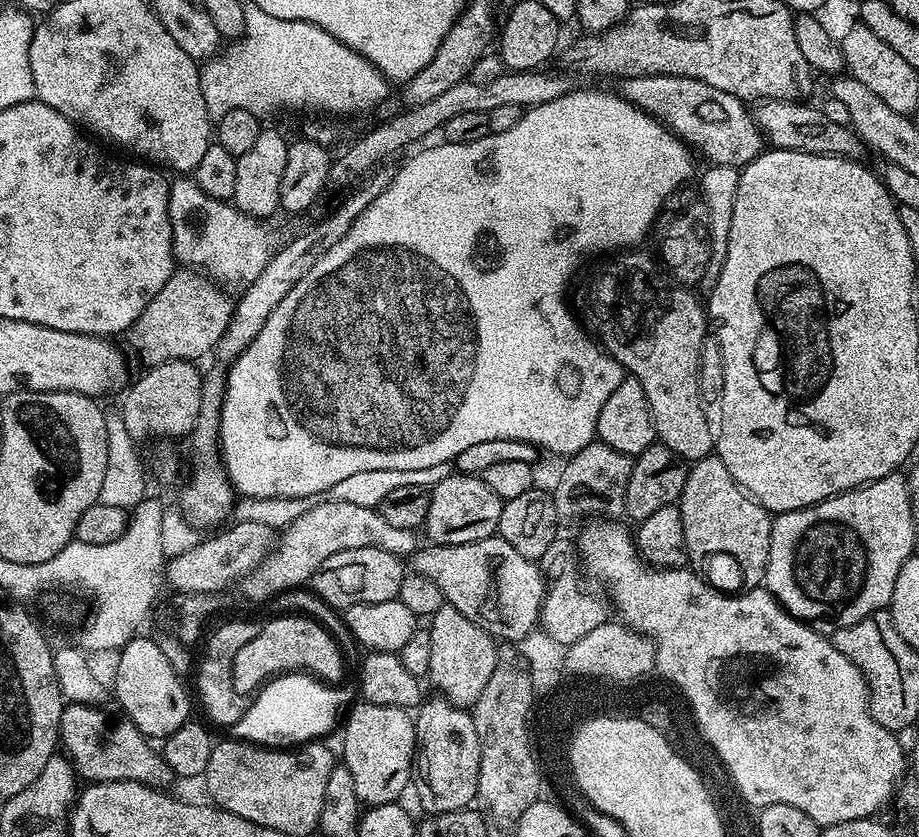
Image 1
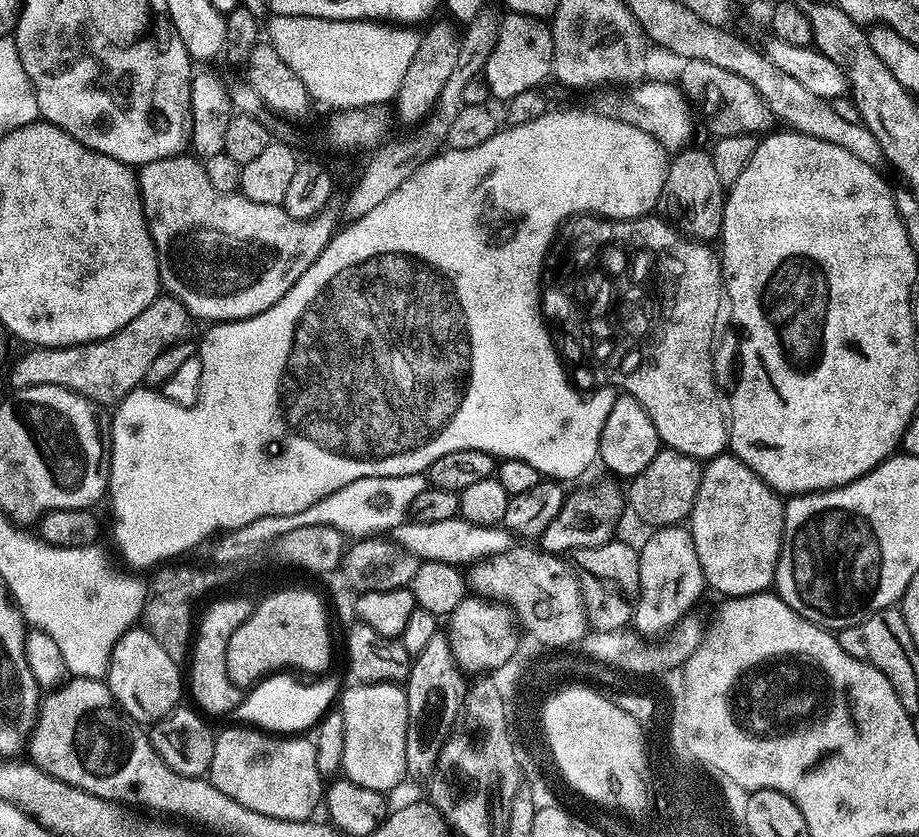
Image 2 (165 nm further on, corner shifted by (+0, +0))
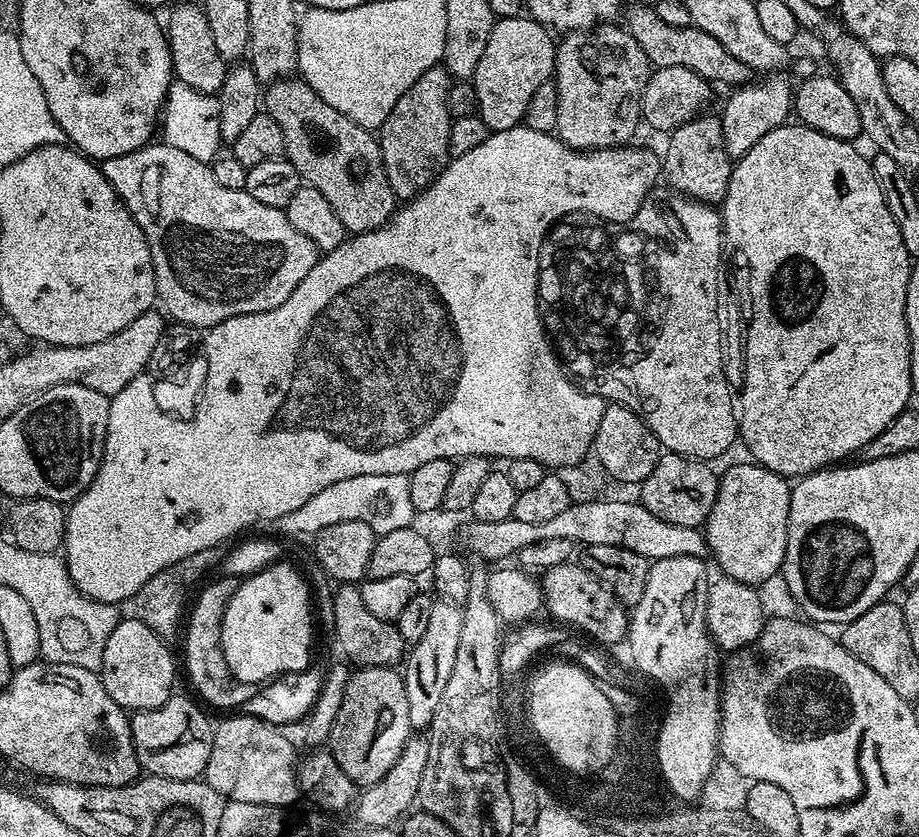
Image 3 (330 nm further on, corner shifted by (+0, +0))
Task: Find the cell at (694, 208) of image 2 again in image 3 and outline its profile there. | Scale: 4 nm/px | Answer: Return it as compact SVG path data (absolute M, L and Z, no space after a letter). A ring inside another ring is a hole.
M701 114L695 120L672 129L667 137L669 140L664 148L664 156L662 152L662 176L673 192L709 206L720 206L728 197L734 161L726 154L726 142L722 138L719 119L715 115L708 115Z

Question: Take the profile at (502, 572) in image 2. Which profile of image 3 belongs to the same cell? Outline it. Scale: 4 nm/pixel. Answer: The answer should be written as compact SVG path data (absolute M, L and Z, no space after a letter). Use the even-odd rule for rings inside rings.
M579 562L559 564L547 569L542 576L542 604L560 624L569 624L577 628L577 633L598 642L621 643L628 635L630 612L621 604L608 588L591 574Z

